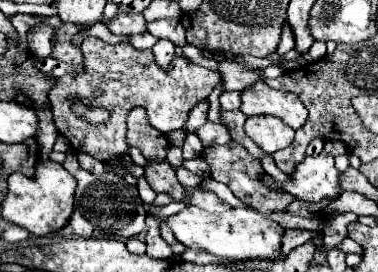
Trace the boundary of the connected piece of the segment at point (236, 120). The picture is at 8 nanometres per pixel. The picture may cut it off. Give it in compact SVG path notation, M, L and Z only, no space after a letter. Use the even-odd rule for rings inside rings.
M234 110L234 112L220 112L222 114L222 122L228 124L230 128L230 134L232 134L232 140L236 140L238 144L242 144L254 158L262 160L266 154L254 144L254 140L250 140L244 132L244 122L246 122L246 114L242 114L240 110Z

